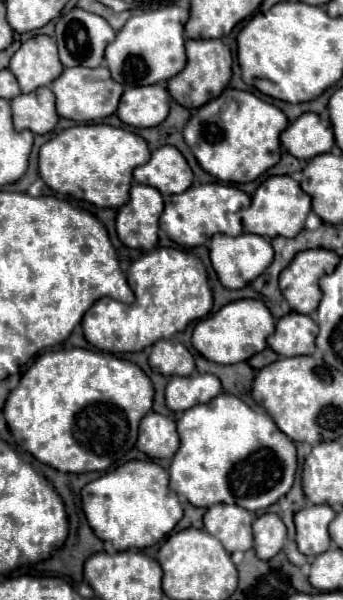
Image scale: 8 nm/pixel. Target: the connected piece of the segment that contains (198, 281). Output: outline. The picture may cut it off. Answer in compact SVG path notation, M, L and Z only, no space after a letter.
M155 248L149 254L143 254L131 264L127 278L131 290L135 292L133 304L101 298L83 316L81 324L85 340L99 350L113 354L141 352L157 340L183 332L193 320L207 316L213 306L203 262L177 248Z

